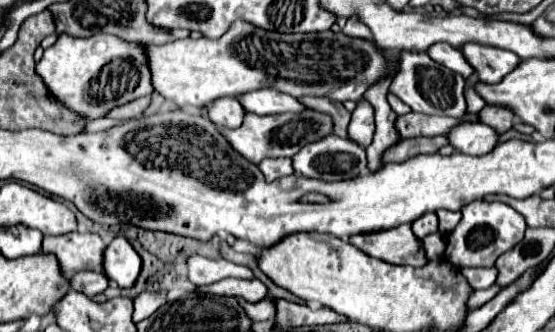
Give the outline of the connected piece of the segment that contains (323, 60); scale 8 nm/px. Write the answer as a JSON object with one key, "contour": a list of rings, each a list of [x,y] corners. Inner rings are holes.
{"contour":[[[236,20],[228,32],[216,40],[210,38],[184,38],[174,40],[162,46],[144,46],[144,54],[148,60],[152,86],[158,94],[162,94],[168,100],[174,100],[178,106],[188,108],[202,108],[212,104],[214,100],[222,96],[238,96],[250,90],[258,88],[274,88],[278,92],[290,94],[290,96],[326,96],[338,102],[358,102],[362,100],[364,90],[378,80],[378,76],[386,76],[388,60],[382,56],[382,52],[376,48],[374,42],[368,40],[354,40],[342,32],[318,32],[318,34],[280,34],[280,32],[268,32],[258,26],[252,26],[250,22]]]}

